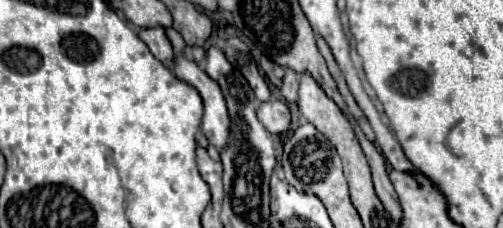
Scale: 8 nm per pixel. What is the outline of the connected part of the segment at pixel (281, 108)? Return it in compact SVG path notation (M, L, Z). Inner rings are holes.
M282 100L262 102L258 108L258 118L270 134L282 134L290 128L290 110Z

